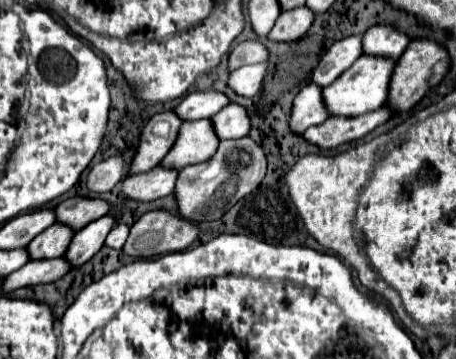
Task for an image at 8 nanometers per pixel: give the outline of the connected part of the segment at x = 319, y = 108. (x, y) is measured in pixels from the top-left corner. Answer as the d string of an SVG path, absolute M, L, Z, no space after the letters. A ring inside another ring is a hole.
M309 83L299 91L299 95L293 101L293 113L289 125L291 131L303 133L305 129L327 121L329 117L331 117L329 109L323 101L323 89L315 83Z

